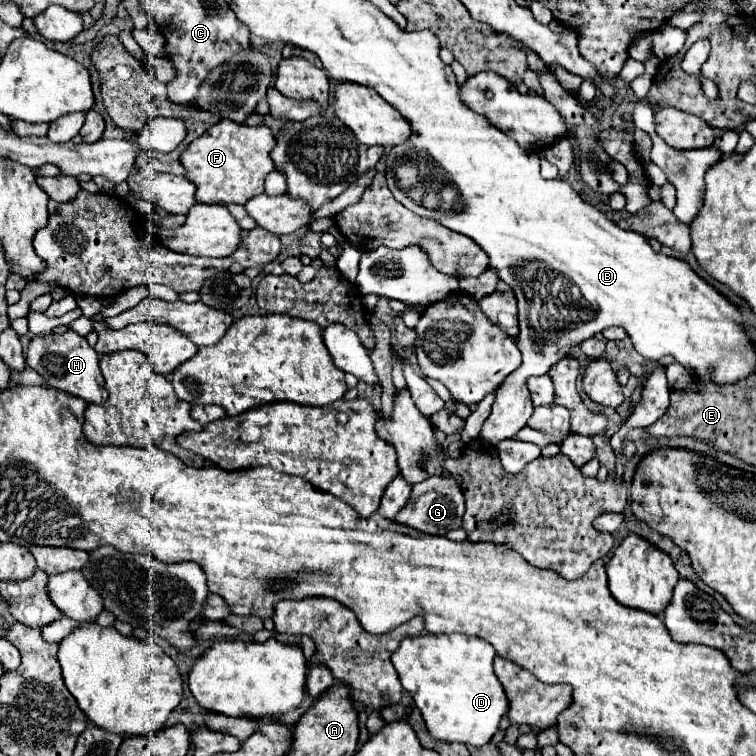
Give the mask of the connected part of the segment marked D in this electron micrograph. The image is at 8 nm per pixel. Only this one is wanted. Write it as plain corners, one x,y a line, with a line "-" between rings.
423,633
417,637
405,637
399,649
391,655
391,663
395,665
401,687
413,697
425,721
425,727
433,739
445,743
457,741
463,745
483,747
497,733
499,721
507,713
507,695
497,675
493,673
493,657
495,657
495,649
491,647
491,643
479,637
467,637
461,633
453,633
453,635

